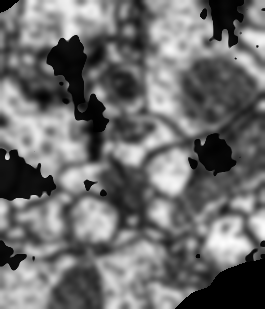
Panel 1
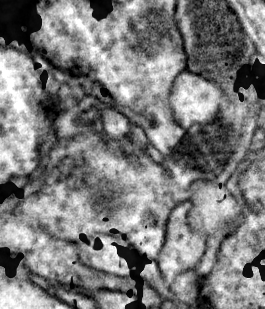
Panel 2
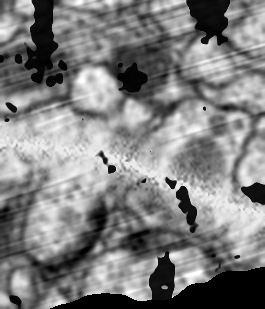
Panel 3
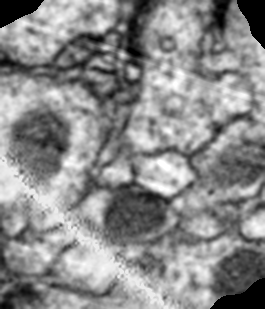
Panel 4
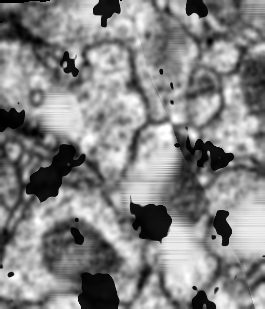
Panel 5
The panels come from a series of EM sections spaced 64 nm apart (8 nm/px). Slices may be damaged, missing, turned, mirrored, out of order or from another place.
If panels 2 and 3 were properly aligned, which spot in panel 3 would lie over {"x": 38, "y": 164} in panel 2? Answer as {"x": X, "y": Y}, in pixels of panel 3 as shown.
{"x": 196, "y": 245}

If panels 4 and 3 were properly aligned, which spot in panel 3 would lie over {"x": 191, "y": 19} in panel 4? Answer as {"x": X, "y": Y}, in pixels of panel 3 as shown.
{"x": 32, "y": 225}

